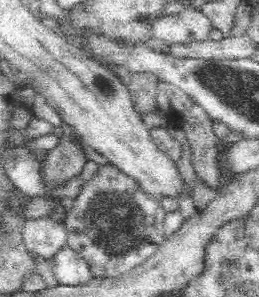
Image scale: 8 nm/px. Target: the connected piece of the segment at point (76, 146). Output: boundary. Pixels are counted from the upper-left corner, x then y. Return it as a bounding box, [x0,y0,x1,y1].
[43,131,89,182]

